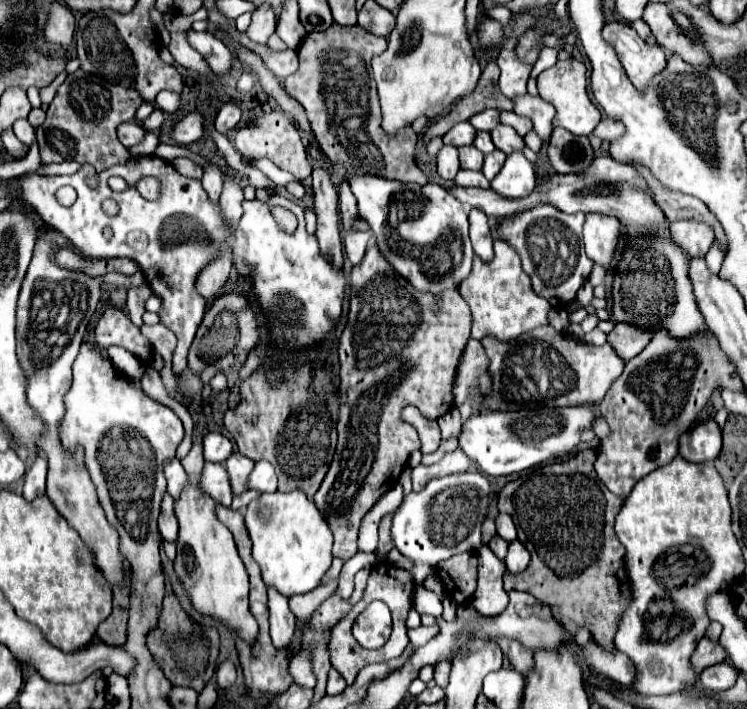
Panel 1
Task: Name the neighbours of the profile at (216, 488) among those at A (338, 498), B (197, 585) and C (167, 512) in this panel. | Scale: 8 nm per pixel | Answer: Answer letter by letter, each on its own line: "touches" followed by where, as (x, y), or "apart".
A: apart
B: touches (205, 492)
C: apart

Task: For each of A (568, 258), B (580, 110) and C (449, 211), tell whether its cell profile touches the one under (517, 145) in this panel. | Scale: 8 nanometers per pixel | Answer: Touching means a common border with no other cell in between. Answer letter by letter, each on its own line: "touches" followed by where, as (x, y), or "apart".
A: apart
B: apart
C: apart

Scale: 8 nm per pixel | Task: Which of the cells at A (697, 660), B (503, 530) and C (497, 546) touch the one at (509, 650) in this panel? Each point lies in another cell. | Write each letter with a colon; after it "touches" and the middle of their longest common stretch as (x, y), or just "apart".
A: apart
B: apart
C: apart

